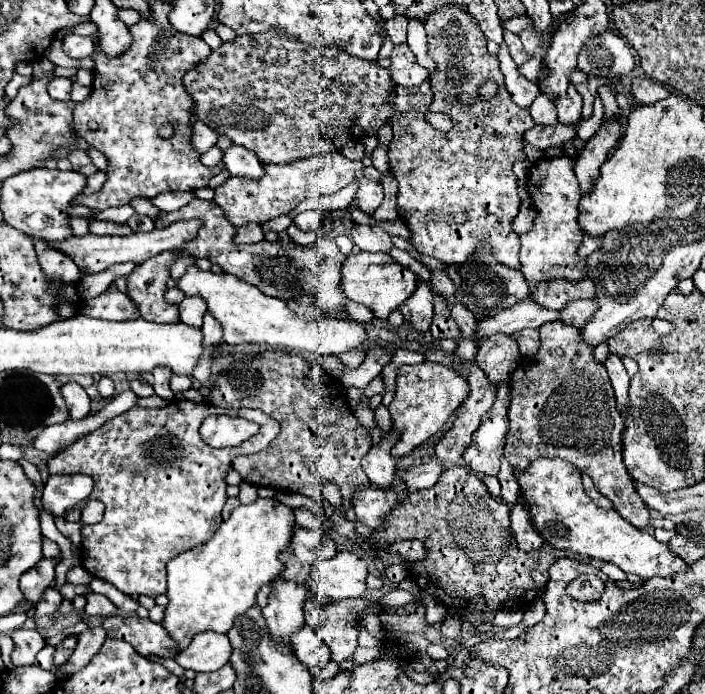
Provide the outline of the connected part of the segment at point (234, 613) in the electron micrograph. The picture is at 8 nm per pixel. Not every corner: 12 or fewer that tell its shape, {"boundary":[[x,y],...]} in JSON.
{"boundary":[[240,505],[174,557],[162,625],[178,651],[226,633],[286,569],[294,509]]}

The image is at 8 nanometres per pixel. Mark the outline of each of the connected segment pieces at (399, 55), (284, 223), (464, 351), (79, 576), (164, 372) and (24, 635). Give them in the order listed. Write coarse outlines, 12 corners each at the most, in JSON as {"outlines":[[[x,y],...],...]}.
{"outlines":[[[408,43],[392,49],[392,79],[416,87],[428,79]],[[290,213],[264,223],[264,229],[284,231],[293,224]],[[476,337],[460,339],[456,355],[462,363],[476,355]],[[84,567],[68,571],[68,583],[88,585],[92,575]],[[156,367],[140,377],[152,383],[154,393],[166,401],[174,399],[168,385],[172,371]],[[16,629],[12,663],[34,665],[44,639],[36,629]]]}

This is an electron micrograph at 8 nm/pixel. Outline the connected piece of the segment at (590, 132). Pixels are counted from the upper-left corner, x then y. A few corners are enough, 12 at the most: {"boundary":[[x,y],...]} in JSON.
{"boundary":[[595,96],[592,117],[579,123],[578,137],[586,142],[602,123],[604,107]]}

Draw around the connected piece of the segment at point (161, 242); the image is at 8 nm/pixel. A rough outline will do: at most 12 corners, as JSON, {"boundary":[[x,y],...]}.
{"boundary":[[200,221],[126,237],[84,235],[52,243],[80,269],[142,263],[178,249]]}

